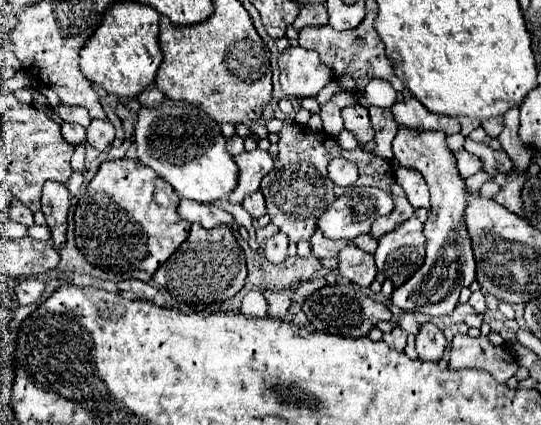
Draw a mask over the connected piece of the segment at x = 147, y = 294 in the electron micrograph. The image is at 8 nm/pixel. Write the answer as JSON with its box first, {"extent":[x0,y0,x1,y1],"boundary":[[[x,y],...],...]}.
{"extent":[117,280,157,300],"boundary":[[[123,280],[117,282],[117,288],[123,292],[131,292],[135,298],[143,298],[143,300],[153,300],[153,296],[157,294],[157,288],[141,280]]]}

